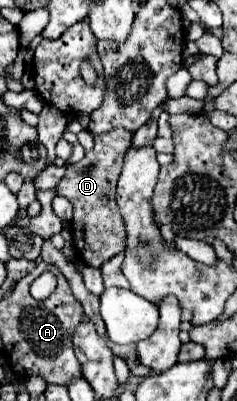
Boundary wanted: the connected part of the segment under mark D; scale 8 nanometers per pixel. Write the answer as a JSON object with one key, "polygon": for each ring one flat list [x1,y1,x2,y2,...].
{"polygon":[[113,128,103,134,93,134,95,146,85,152,83,160,67,166,67,172,57,186,57,194,65,196,73,204,73,244,83,262,93,268,101,268,103,262,125,250,125,224,117,210,115,186,131,138,133,132,125,128]]}

